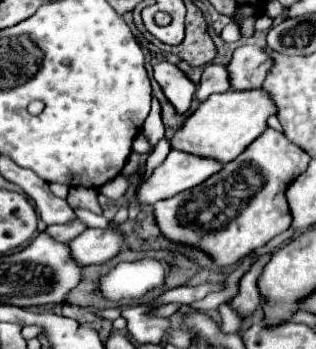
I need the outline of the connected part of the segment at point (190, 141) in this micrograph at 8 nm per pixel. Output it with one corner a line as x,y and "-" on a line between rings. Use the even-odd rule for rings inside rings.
228,90
222,94
212,94
204,100
198,110
184,122
184,126
174,134
172,148
184,150
188,154
220,158
220,162
230,162
238,154
242,154
266,128
268,118
278,114
274,100
266,90

